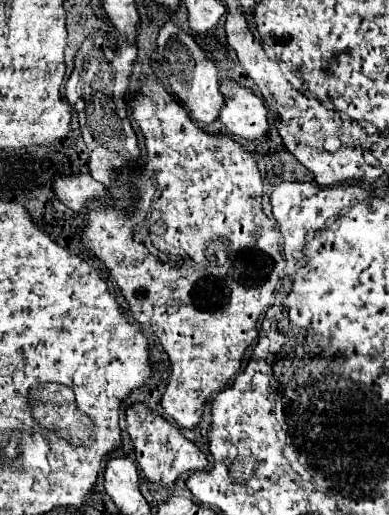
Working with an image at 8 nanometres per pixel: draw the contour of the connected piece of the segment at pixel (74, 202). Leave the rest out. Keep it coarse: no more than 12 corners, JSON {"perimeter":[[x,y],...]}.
{"perimeter":[[89,173],[57,175],[53,193],[69,209],[83,211],[107,189]]}

